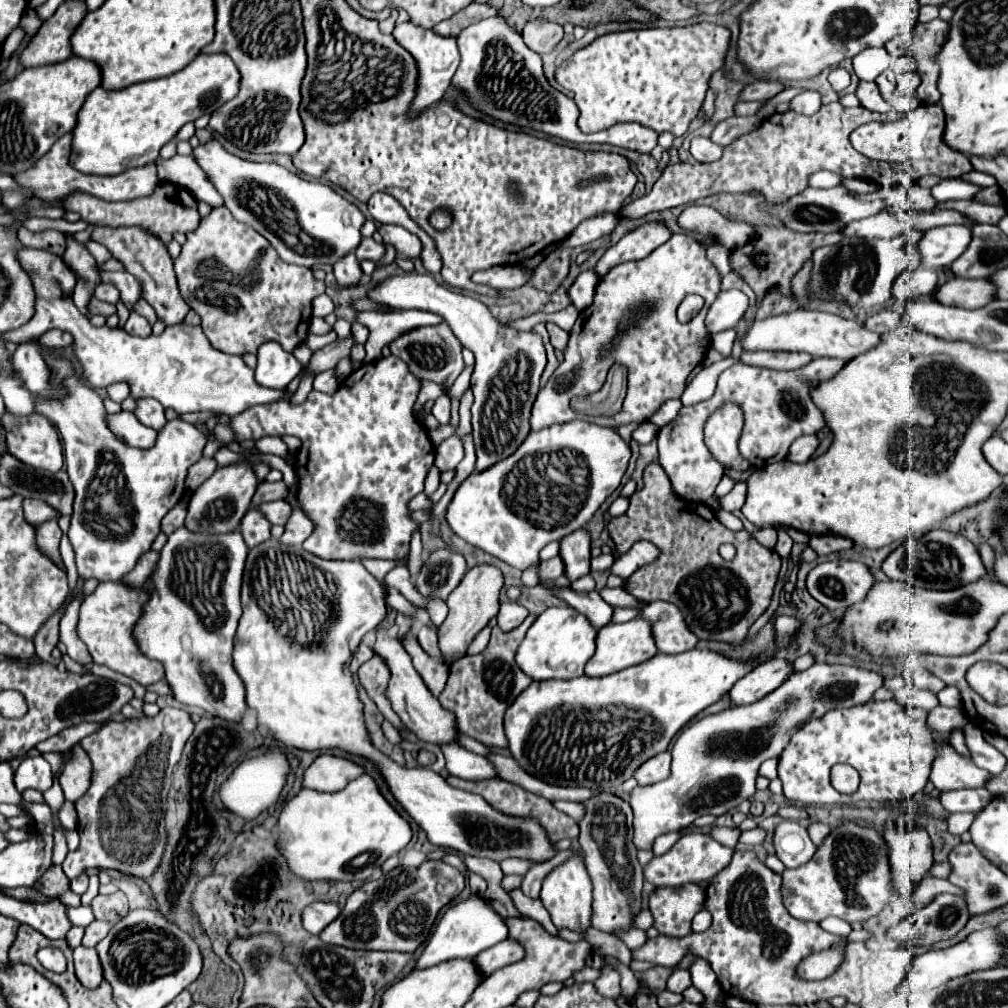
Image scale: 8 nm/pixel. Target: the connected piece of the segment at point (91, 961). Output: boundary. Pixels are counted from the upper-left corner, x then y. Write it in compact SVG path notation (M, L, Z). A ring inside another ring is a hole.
M82 945L76 947L74 949L74 967L76 967L78 981L88 989L96 989L104 979L96 949L88 949Z

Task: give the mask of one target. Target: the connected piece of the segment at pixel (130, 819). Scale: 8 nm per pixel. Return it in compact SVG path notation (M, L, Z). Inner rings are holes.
M166 707L156 717L108 721L100 733L80 741L92 761L92 779L88 791L76 801L80 847L62 863L68 879L90 867L116 869L144 881L152 877L168 839L164 809L172 771L192 729L194 721L186 711Z

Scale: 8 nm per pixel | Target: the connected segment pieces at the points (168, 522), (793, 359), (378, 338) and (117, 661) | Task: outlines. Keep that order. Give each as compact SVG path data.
M184 497L164 519L162 519L162 533L164 535L170 535L172 531L176 531L178 527L182 527L184 525L184 517L186 517L186 501L188 501L188 497Z
M754 351L754 353L742 353L740 361L748 365L758 365L766 369L778 369L778 371L790 371L800 369L812 361L808 353L784 353L784 351Z
M362 311L356 315L356 321L370 329L370 337L366 343L366 359L364 363L376 361L382 353L382 347L394 341L398 335L406 333L408 329L422 327L422 325L438 325L442 317L436 317L428 311L394 311L394 313L376 313L376 311Z
M118 581L100 583L98 589L92 595L88 595L80 605L76 633L86 643L94 663L104 665L112 671L118 671L134 679L142 687L148 687L164 677L164 667L158 661L146 659L138 651L138 645L132 637L132 629L142 613L144 601L148 601L148 593L144 593L144 589L132 589Z

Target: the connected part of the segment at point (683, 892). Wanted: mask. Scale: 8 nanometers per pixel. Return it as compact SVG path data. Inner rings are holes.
M688 883L686 885L669 888L660 887L650 895L650 911L654 915L654 927L662 935L670 937L684 937L690 933L690 923L692 917L706 908L707 894L703 888L696 884Z

